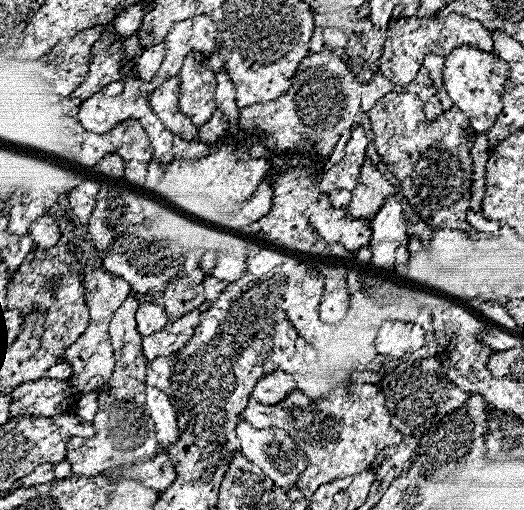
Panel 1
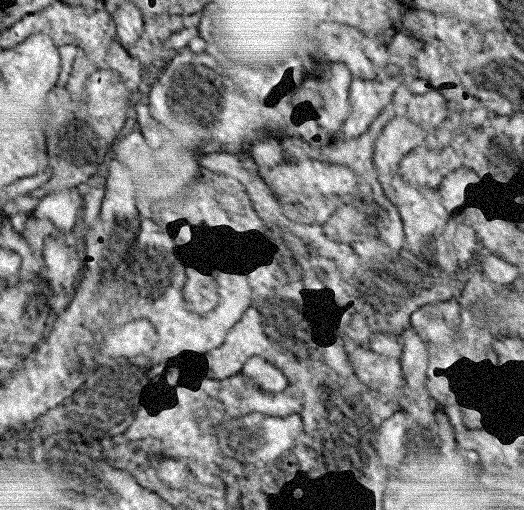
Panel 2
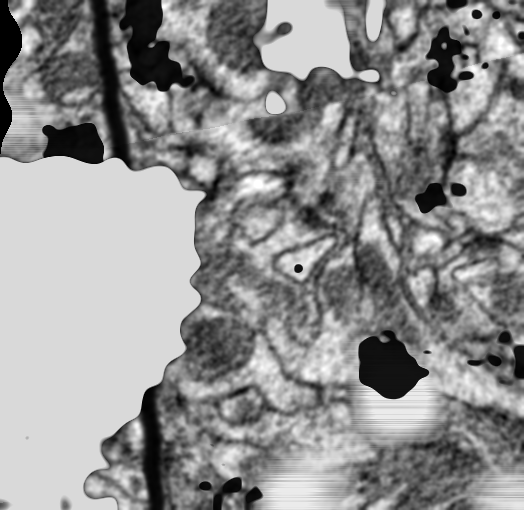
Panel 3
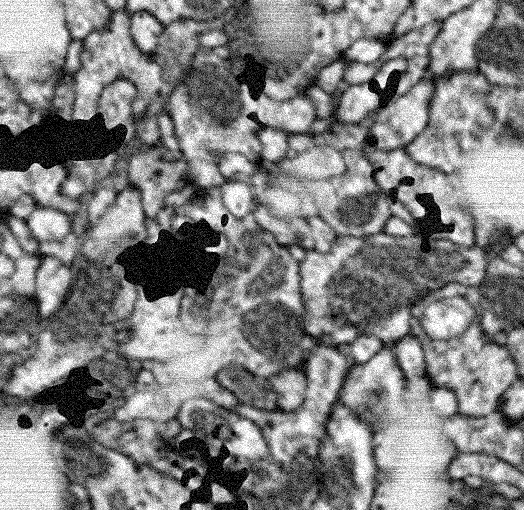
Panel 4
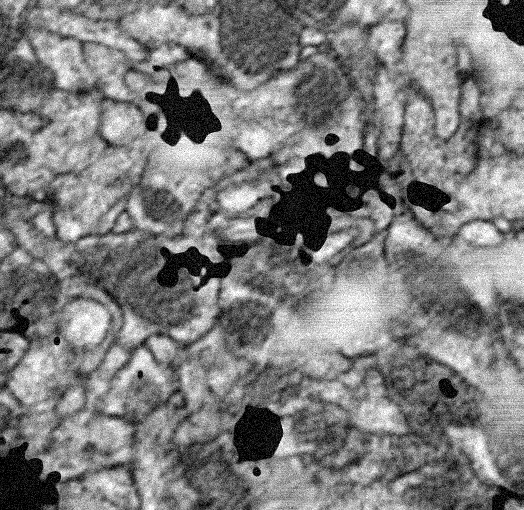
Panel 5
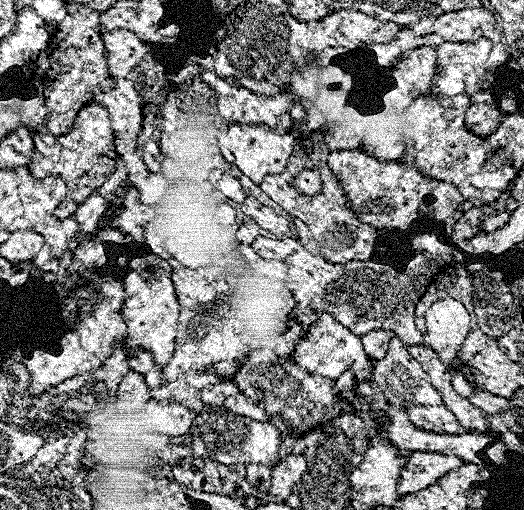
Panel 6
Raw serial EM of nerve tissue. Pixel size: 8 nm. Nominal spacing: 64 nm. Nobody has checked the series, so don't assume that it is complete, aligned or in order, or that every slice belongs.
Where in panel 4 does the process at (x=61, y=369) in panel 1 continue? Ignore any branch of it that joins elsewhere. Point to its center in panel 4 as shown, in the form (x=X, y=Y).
(x=515, y=401)

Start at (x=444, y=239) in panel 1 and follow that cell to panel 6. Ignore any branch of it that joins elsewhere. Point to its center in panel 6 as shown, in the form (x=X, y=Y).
(x=23, y=247)

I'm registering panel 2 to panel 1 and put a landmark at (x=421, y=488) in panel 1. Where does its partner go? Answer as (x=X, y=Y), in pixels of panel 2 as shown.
(x=99, y=493)

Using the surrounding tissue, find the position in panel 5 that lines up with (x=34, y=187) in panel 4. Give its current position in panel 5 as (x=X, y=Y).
(x=488, y=204)

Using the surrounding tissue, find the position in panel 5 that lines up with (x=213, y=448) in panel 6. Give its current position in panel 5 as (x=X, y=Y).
(x=337, y=439)

